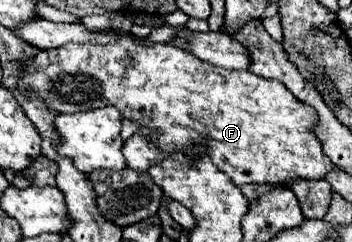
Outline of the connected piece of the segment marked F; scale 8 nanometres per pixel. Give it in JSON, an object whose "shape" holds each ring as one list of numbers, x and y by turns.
{"shape":[[118,29,118,41,112,43,112,45,104,45,104,47,98,47,98,45,74,45,74,43,68,43,64,47,58,47,58,49,48,49,48,51,40,51,32,63,28,63,28,67,22,69,22,79,20,79,20,89,32,89,38,97,44,99,44,103,58,111,58,113,78,113,78,111,88,111,88,109,98,109,98,107,106,107,106,105,112,105,116,107,124,119,134,119,138,123,142,123,142,127,148,127,148,129,154,129,154,141,156,145,160,145,164,149,164,155,172,157,172,159,178,159,178,161,184,161,184,151,186,147,192,147,194,141,200,141,206,145,206,151,212,159,212,163,224,171,234,185,246,185,246,183,272,183,272,185,290,185,292,181,296,179,324,179,328,175,328,171,334,169,334,163,324,155,322,151,322,143,320,139,316,137,314,133,314,127,318,123,318,113,314,107,298,101,280,81,270,81,270,79,264,79,264,77,256,77,254,73,250,71,228,71,228,69,222,69,222,67,216,67,212,63,204,63,200,59,196,59,192,53,184,51,184,49,178,49,170,43,156,43,152,47,144,47,140,45,142,39,134,37,132,33,124,33]]}

